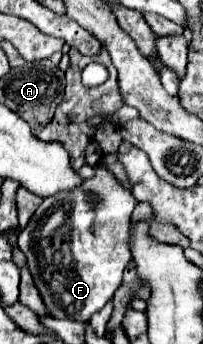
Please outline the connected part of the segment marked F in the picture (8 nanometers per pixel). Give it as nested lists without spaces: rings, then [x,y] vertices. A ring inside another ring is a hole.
[[[94,168],[96,176],[84,180],[80,188],[46,198],[32,214],[26,228],[20,230],[16,240],[18,248],[26,256],[34,284],[52,318],[82,322],[90,320],[94,312],[112,300],[130,262],[126,244],[128,224],[138,202],[106,168]],[[86,192],[92,192],[100,202],[90,204]],[[56,212],[64,212],[58,226],[54,220]]]

